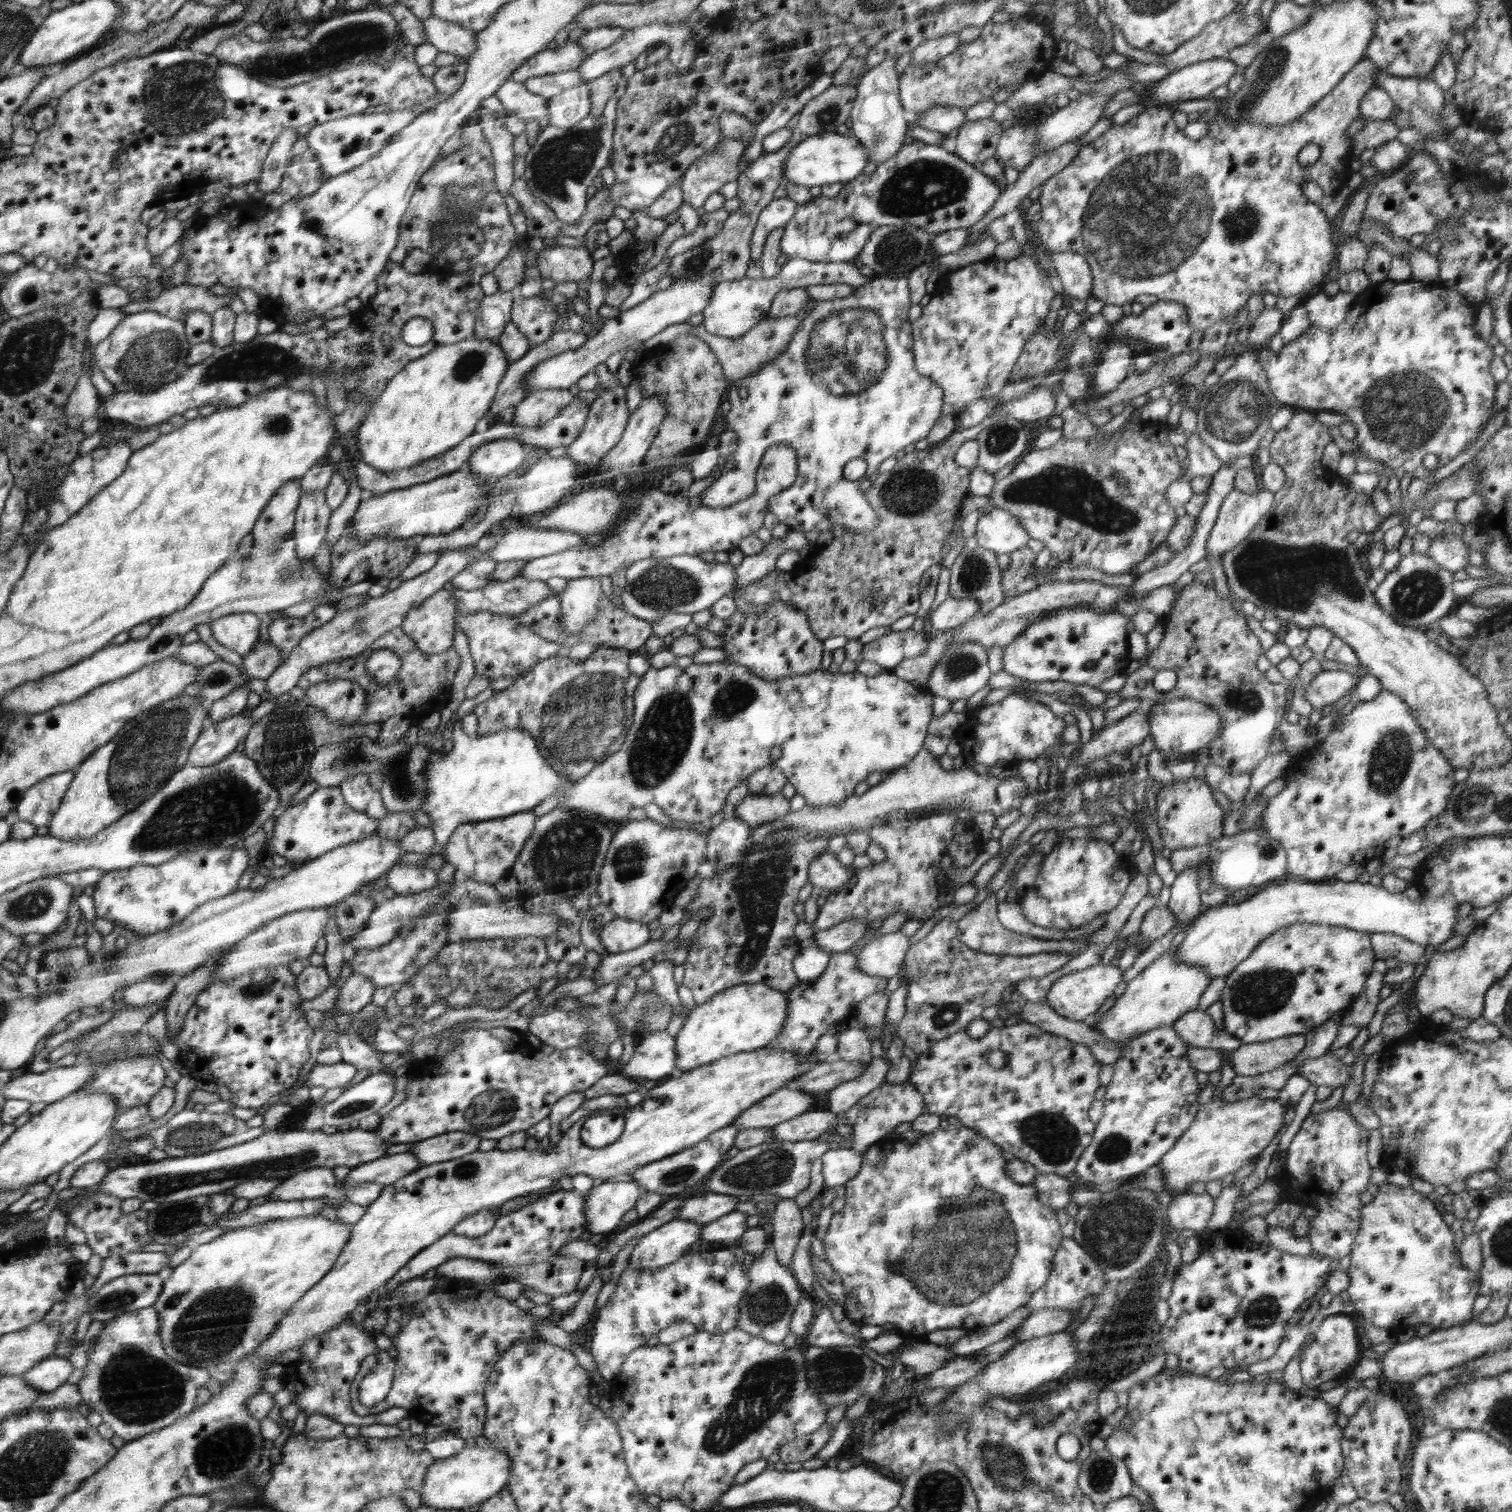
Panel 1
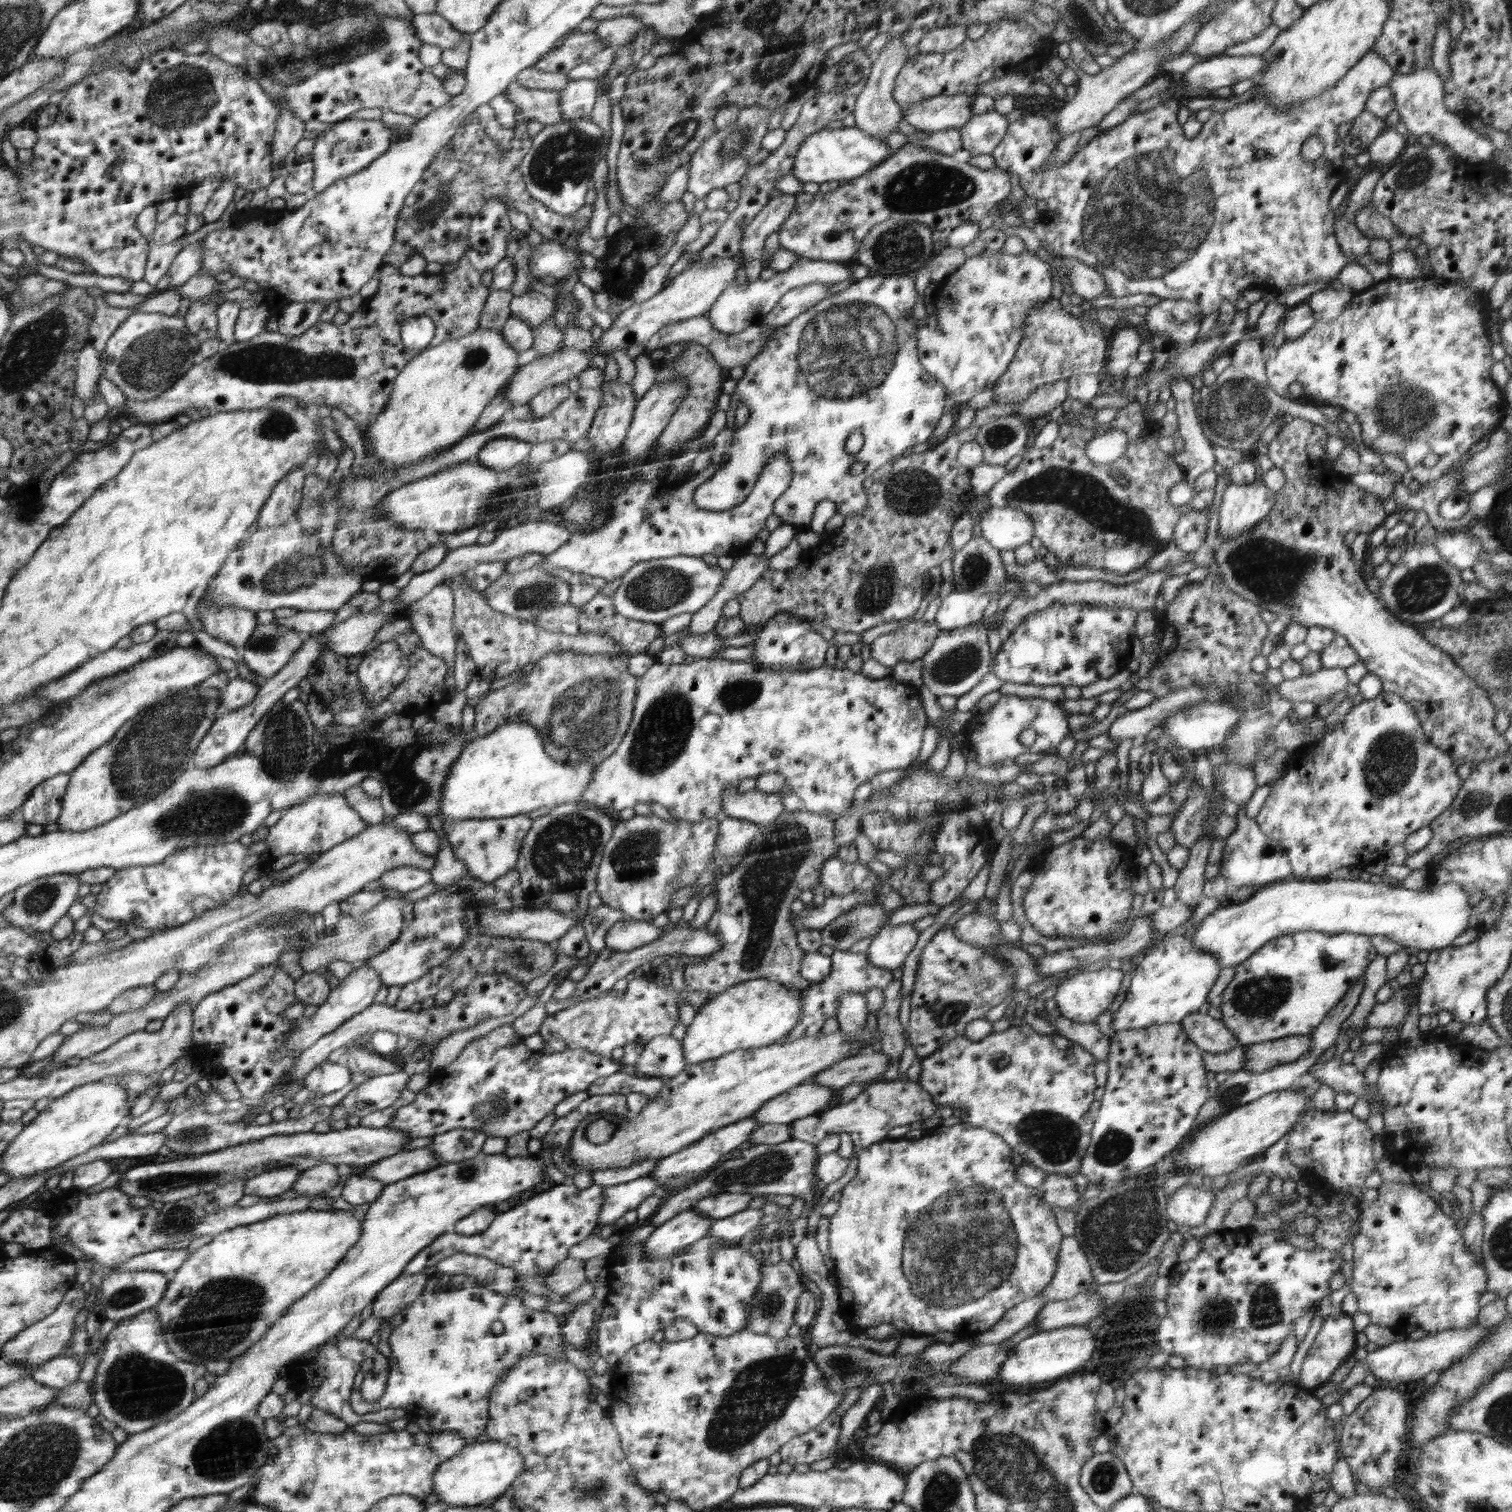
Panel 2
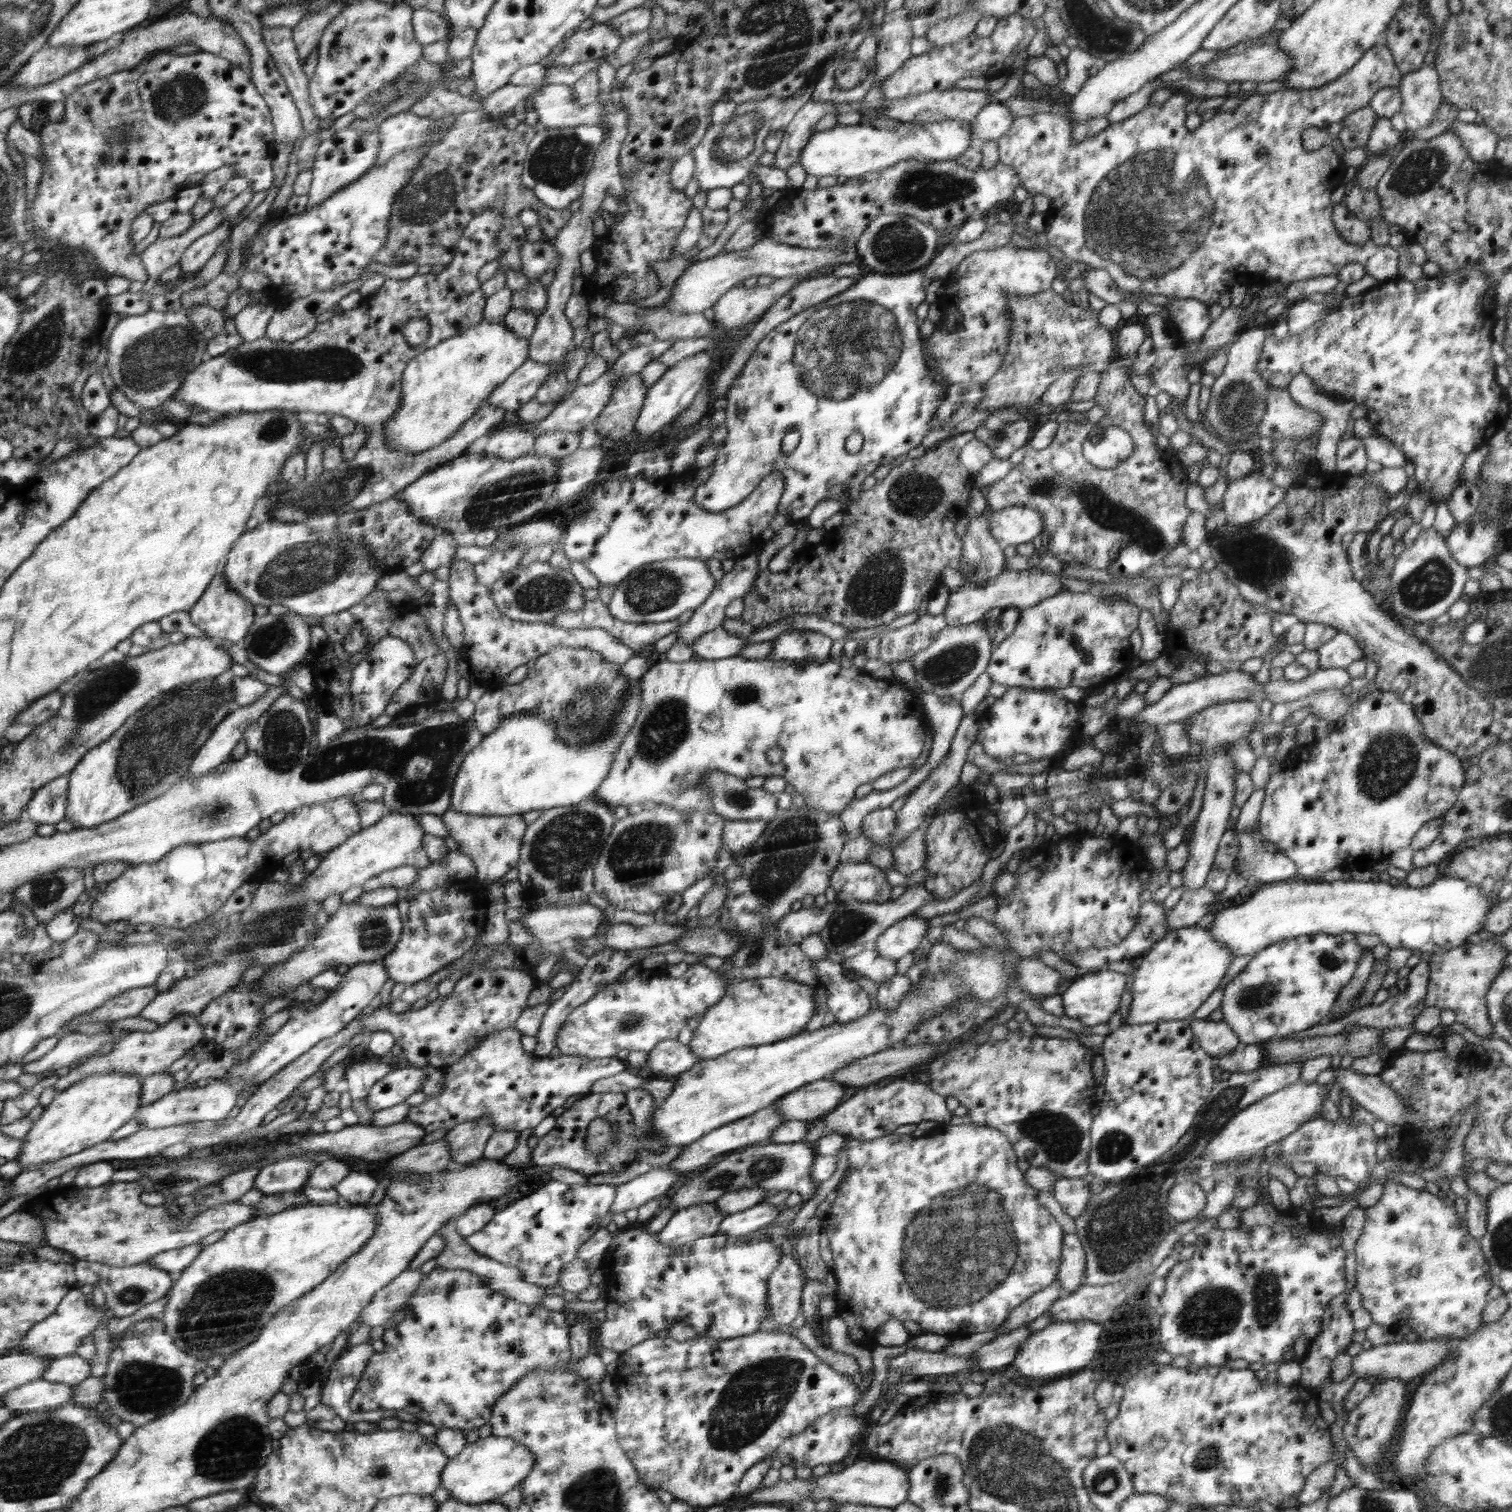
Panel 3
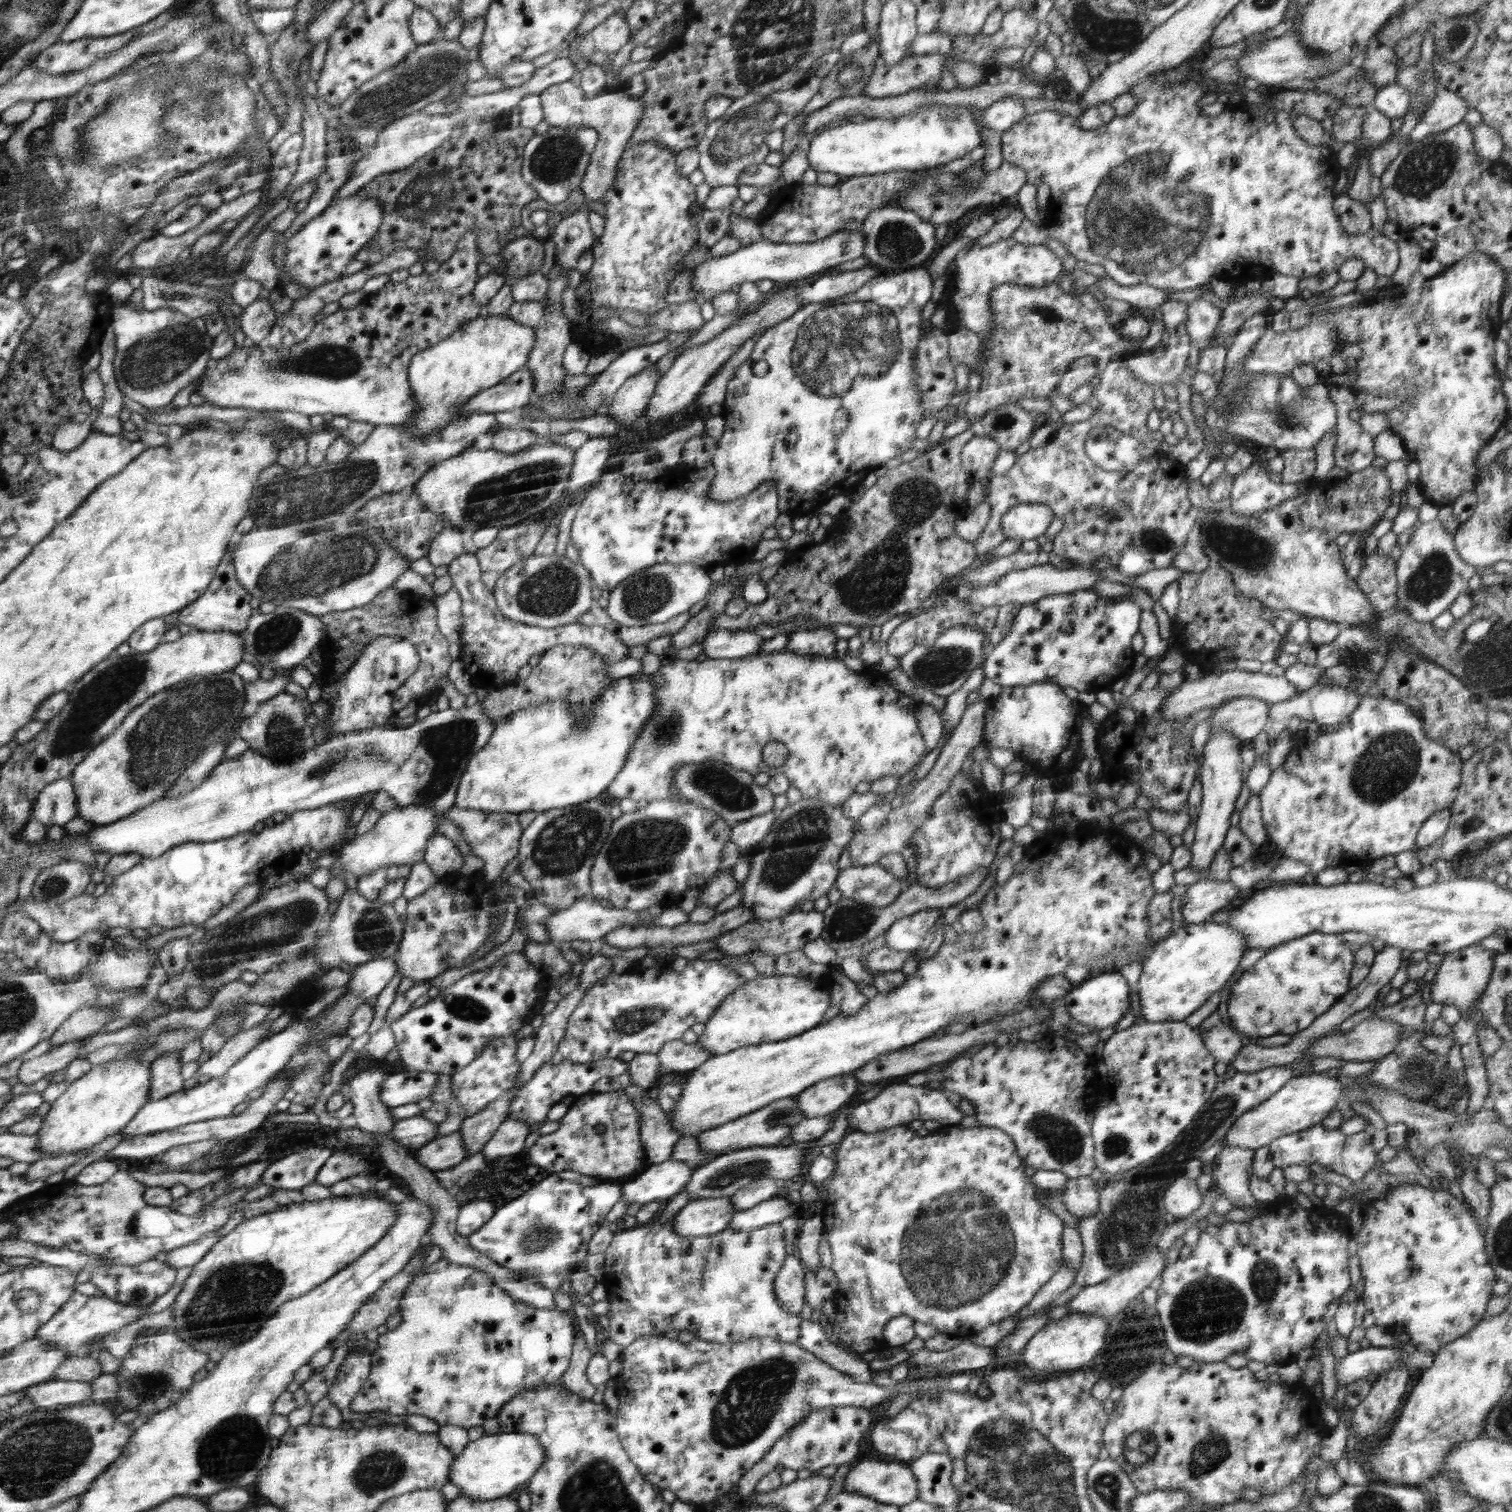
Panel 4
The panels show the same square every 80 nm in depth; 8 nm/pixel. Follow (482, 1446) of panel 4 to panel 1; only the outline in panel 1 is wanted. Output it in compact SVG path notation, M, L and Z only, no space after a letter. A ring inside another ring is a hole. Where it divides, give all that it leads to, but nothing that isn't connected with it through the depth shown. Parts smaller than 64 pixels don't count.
M465 1447L458 1455L450 1458L437 1459L426 1474L424 1490L420 1494L424 1507L445 1510L464 1510L466 1507L483 1503L486 1499L498 1495L510 1480L514 1464L509 1454L502 1453L500 1449L480 1449Z

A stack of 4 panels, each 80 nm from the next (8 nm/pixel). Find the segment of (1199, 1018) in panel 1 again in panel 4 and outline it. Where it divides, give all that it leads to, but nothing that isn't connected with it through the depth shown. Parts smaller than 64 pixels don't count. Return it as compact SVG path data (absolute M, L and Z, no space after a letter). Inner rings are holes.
M1226 1025L1212 1028L1210 1032L1201 1032L1200 1034L1208 1052L1217 1061L1220 1060L1226 1064L1229 1064L1244 1046L1242 1037Z

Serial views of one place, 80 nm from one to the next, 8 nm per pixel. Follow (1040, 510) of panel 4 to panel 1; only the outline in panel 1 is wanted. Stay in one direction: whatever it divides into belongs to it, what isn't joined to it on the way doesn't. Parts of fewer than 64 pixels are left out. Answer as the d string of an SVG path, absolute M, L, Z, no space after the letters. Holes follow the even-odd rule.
M989 506L986 514L979 516L975 536L978 547L988 549L996 555L1010 555L1026 547L1031 539L1018 518L996 506Z

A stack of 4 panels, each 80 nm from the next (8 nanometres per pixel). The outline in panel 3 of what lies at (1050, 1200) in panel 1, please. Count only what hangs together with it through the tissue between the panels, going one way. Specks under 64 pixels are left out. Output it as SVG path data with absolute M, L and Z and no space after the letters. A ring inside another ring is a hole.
M1060 1177L1048 1191L1053 1194L1056 1202L1061 1204L1064 1212L1075 1219L1085 1210L1092 1196L1089 1193L1089 1184L1082 1178Z

